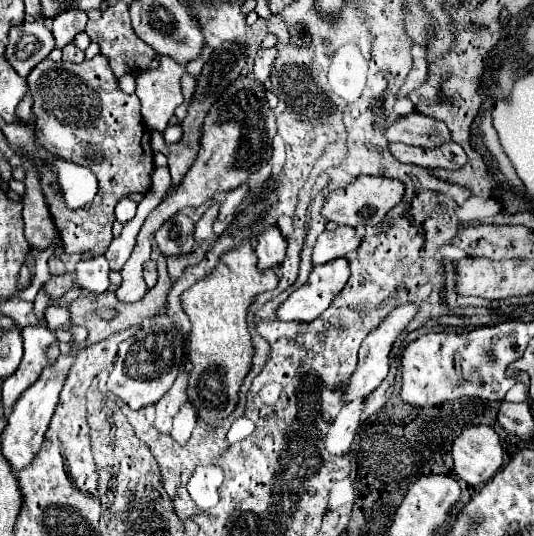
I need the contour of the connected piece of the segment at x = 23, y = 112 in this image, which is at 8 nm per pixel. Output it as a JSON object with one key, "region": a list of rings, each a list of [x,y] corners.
{"region":[[[26,95],[24,99],[22,99],[22,103],[16,107],[16,117],[20,119],[20,121],[32,121],[32,99],[30,99],[30,95]]]}

